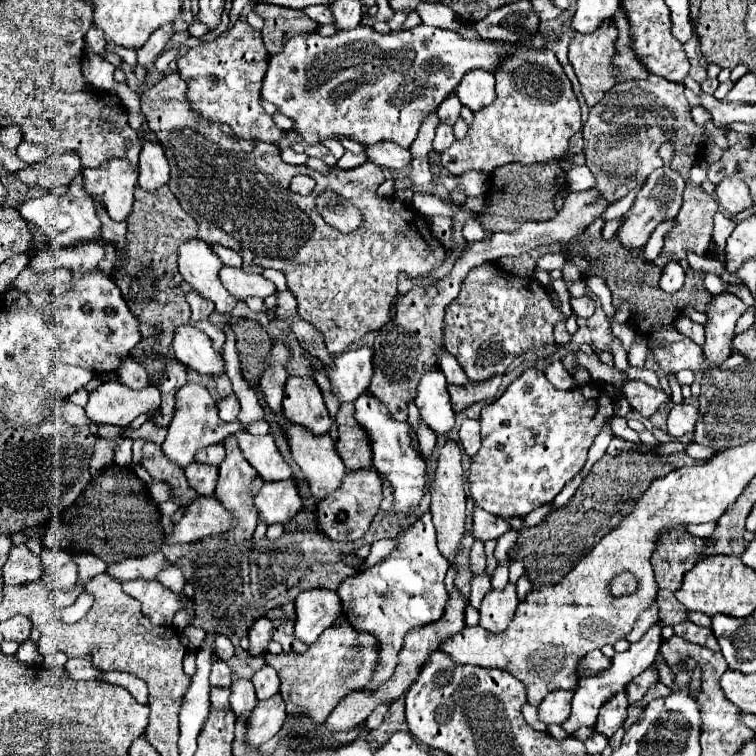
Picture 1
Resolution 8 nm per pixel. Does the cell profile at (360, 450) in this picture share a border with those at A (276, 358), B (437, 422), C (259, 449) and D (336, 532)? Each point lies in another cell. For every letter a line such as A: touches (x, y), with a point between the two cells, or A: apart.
A: apart
B: apart
C: apart
D: touches (359, 469)

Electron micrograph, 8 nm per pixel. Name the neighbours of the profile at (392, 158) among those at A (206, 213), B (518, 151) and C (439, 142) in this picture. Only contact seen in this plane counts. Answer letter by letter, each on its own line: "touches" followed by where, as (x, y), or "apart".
A: touches (374, 163)
B: apart
C: apart

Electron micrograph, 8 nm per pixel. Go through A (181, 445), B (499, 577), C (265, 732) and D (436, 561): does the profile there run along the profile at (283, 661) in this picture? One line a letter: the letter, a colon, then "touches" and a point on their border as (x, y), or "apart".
A: apart
B: apart
C: touches (284, 703)
D: touches (376, 648)

